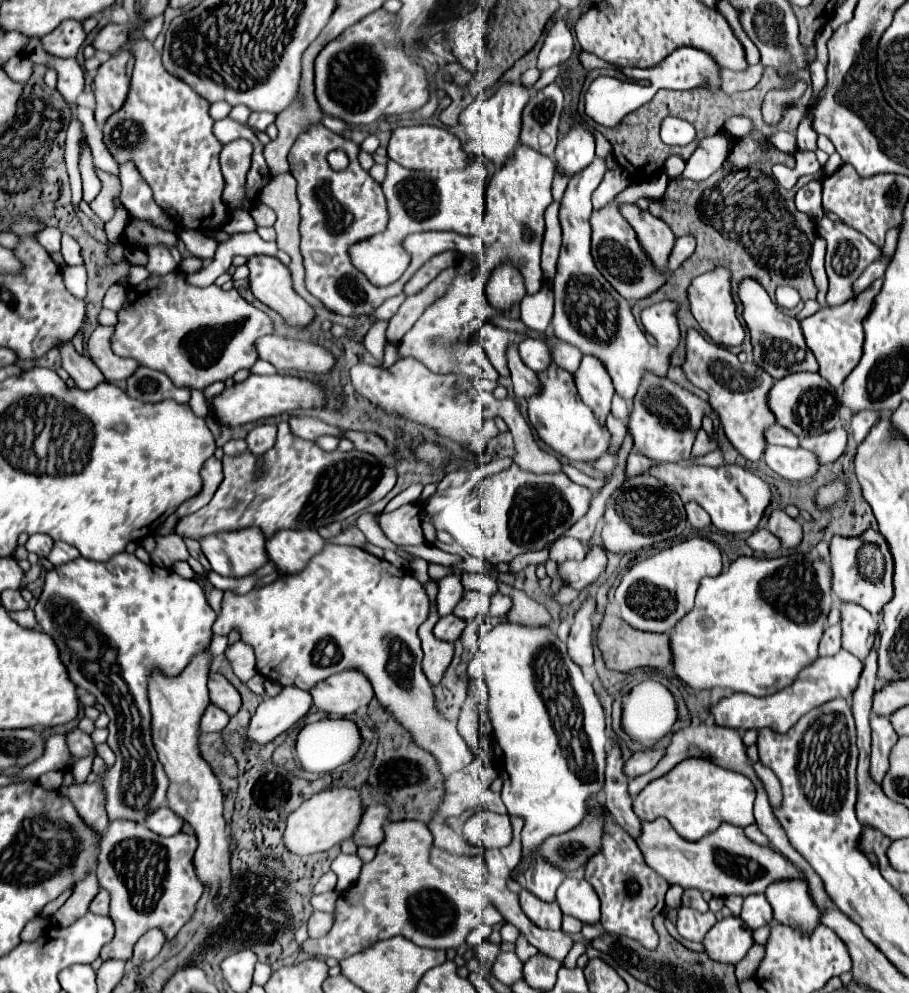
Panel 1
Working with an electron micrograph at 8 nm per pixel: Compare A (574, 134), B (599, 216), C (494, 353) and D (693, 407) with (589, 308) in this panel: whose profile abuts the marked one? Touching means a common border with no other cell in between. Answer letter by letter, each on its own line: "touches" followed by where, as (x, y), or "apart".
A: touches (583, 169)
B: touches (598, 269)
C: apart
D: touches (641, 379)

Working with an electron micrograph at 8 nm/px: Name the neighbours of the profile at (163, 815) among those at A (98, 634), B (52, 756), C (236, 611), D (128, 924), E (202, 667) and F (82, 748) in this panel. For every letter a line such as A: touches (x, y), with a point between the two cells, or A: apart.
A: touches (152, 812)
B: apart
C: apart
D: touches (159, 834)
E: touches (175, 812)
F: apart

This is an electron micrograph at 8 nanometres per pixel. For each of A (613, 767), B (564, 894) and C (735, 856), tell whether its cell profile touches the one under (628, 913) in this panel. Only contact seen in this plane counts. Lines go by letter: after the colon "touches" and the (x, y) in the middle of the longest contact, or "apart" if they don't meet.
A: touches (613, 818)
B: touches (597, 898)
C: touches (648, 864)

